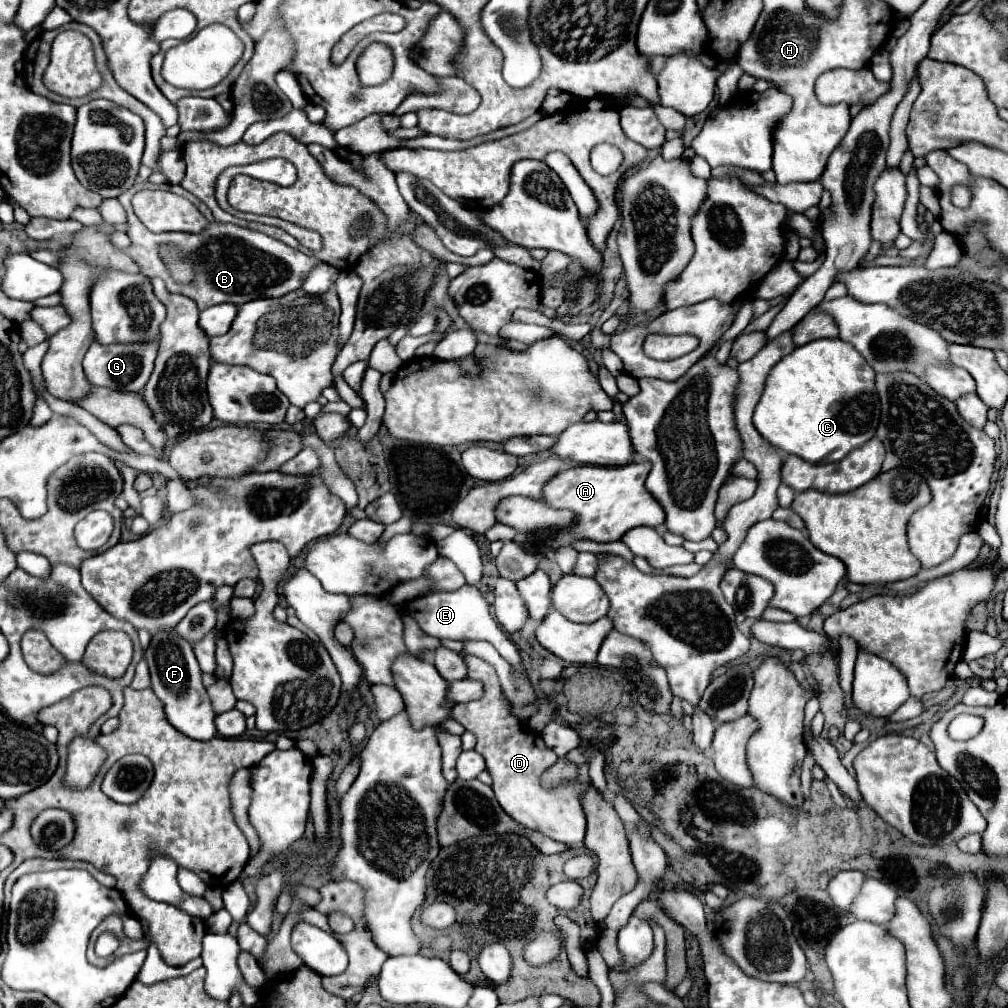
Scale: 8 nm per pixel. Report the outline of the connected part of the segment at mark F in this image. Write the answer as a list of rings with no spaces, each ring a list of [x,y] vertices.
[[[164,630],[152,636],[150,646],[144,652],[144,660],[150,668],[152,678],[152,690],[162,700],[164,712],[168,716],[168,722],[194,740],[210,740],[216,736],[214,726],[214,712],[210,706],[210,700],[206,696],[206,690],[202,686],[202,672],[196,662],[196,656],[192,652],[190,642],[186,642],[176,630]]]

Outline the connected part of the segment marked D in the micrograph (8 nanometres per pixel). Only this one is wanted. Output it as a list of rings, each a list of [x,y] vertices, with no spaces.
[[[466,656],[466,664],[468,664],[468,678],[480,680],[484,684],[484,698],[478,702],[456,704],[452,710],[452,718],[458,720],[468,732],[472,732],[478,738],[474,750],[482,754],[486,760],[486,770],[492,776],[492,790],[496,794],[498,804],[510,818],[514,818],[518,824],[530,830],[542,832],[544,836],[556,842],[564,842],[568,846],[582,844],[586,832],[582,794],[590,788],[590,776],[588,776],[590,754],[586,752],[586,744],[566,754],[566,758],[574,760],[580,768],[578,780],[558,792],[546,792],[540,786],[540,774],[548,766],[552,766],[558,760],[558,756],[554,754],[554,750],[550,750],[544,744],[540,734],[524,730],[522,724],[510,714],[510,706],[502,694],[494,668],[476,656]]]

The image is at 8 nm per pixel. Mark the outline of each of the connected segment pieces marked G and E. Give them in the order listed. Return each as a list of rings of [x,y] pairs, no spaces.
[[[94,342],[84,358],[84,374],[88,382],[94,386],[140,392],[154,370],[156,350],[158,350],[156,342],[154,344],[110,344],[110,346],[100,346],[98,342]]]
[[[462,586],[456,592],[438,592],[438,594],[426,596],[426,598],[410,600],[406,614],[410,614],[428,636],[452,638],[452,640],[474,638],[474,640],[490,642],[500,652],[500,656],[512,666],[514,674],[524,674],[522,658],[520,658],[516,646],[506,638],[506,634],[502,634],[498,624],[492,620],[490,612],[488,612],[488,604],[486,604],[486,600],[482,598],[482,594],[478,592],[476,586]]]

